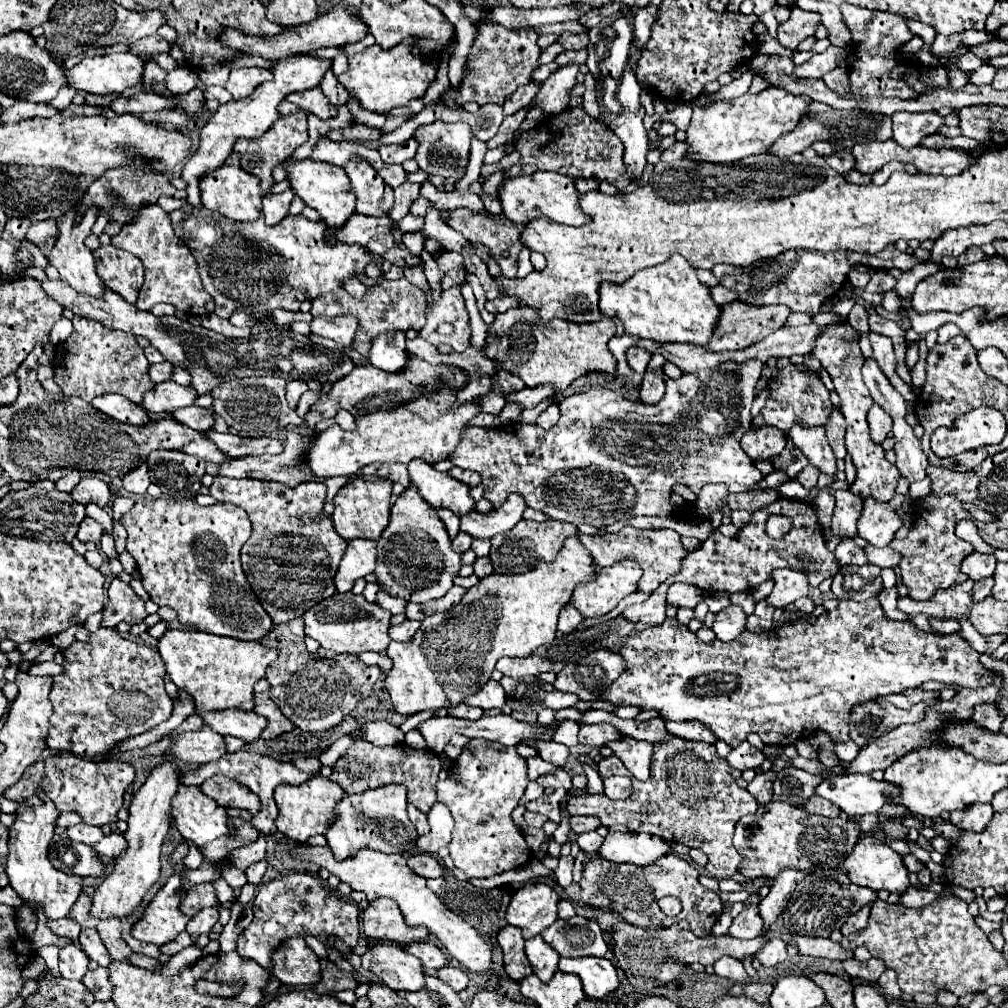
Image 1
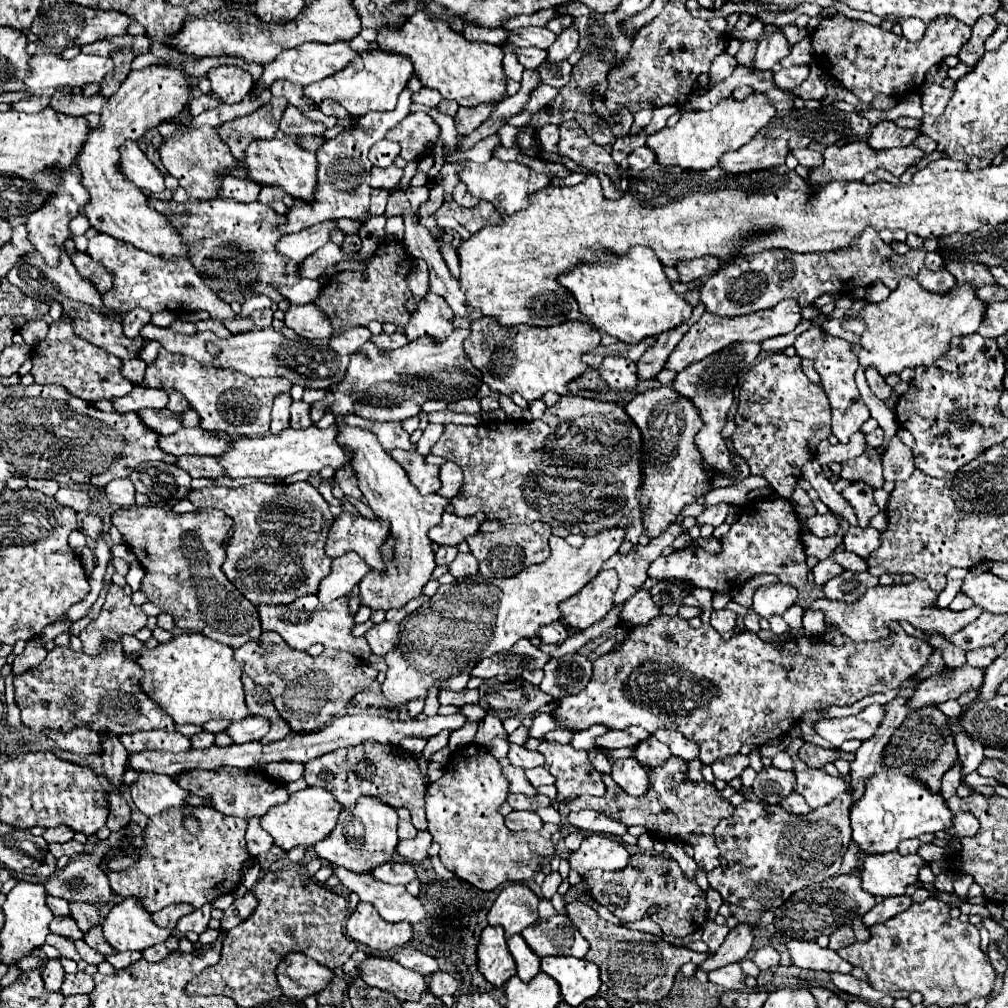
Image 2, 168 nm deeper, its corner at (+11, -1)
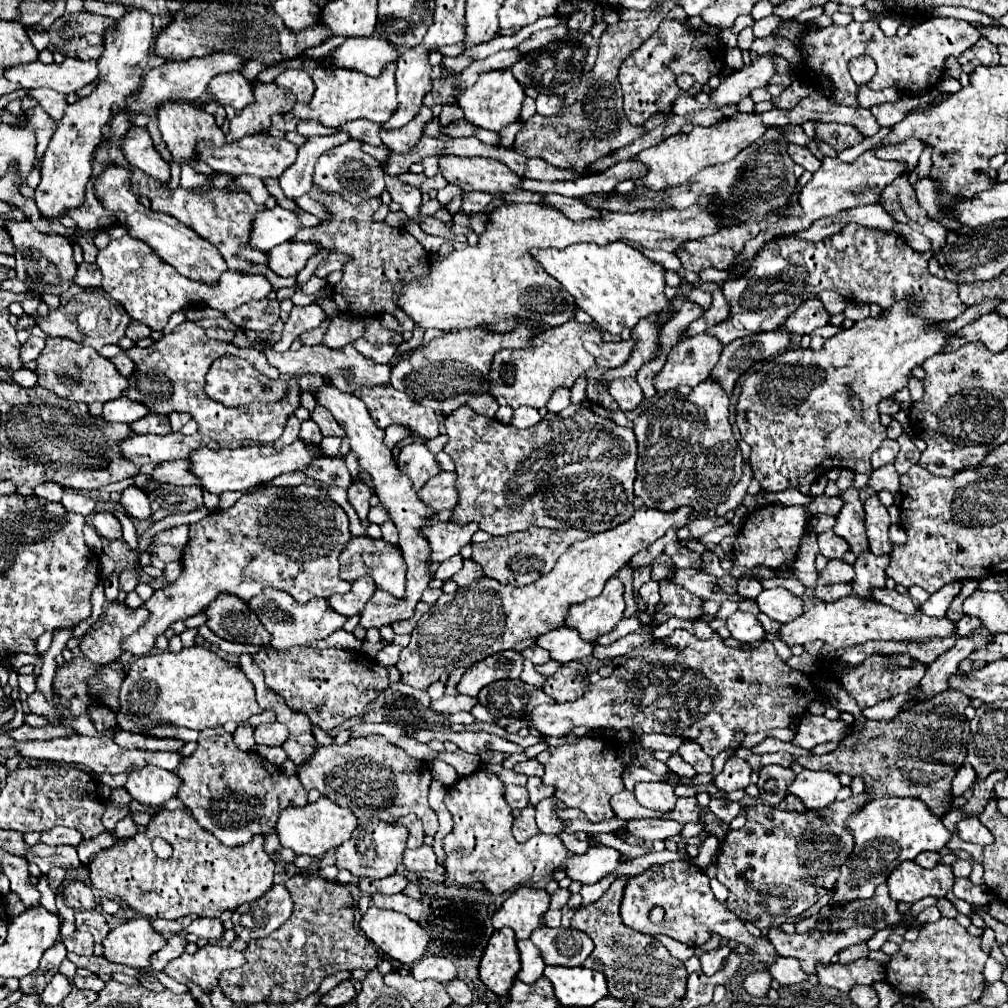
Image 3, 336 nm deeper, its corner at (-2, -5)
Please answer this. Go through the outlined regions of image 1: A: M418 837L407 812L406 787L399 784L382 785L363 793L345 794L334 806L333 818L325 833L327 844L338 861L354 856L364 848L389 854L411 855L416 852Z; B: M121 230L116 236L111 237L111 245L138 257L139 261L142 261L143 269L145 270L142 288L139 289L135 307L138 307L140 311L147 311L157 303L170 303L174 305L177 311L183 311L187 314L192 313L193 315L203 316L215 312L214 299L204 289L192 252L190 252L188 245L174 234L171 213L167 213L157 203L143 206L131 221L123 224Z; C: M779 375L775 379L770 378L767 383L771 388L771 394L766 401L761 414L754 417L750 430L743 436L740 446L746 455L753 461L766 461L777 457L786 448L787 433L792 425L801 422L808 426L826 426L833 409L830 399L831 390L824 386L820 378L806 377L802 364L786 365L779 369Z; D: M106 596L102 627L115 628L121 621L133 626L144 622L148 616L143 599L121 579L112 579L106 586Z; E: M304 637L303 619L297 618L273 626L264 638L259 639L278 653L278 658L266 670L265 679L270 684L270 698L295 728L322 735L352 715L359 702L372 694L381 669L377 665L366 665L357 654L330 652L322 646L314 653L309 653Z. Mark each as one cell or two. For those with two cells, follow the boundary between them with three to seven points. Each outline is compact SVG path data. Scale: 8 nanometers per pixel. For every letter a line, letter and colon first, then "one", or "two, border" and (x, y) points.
A: one
B: one
C: two, border (761, 413), (762, 419), (767, 424), (782, 430), (786, 434)
D: one
E: one

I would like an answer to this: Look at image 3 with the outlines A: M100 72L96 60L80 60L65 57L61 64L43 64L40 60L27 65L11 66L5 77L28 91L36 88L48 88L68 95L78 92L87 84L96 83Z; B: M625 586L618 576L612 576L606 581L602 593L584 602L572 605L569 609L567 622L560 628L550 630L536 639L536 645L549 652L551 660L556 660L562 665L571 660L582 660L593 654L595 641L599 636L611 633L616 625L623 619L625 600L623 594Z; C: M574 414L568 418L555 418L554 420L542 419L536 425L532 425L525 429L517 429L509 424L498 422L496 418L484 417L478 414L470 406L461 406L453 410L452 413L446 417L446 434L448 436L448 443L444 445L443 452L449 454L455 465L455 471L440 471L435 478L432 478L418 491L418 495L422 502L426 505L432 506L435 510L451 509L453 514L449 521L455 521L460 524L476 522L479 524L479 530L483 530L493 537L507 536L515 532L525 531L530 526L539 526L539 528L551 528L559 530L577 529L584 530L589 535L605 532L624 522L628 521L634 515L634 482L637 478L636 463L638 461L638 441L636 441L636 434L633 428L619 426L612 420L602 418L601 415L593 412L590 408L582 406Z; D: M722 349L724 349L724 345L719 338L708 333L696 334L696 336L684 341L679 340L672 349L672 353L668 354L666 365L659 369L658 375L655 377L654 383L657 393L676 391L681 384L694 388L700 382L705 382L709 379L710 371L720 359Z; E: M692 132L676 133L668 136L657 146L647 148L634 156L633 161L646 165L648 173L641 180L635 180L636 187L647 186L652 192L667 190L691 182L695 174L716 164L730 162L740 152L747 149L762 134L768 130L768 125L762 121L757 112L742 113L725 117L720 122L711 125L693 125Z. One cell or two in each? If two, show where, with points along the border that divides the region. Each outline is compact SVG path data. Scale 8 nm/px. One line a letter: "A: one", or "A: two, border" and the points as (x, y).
A: one
B: two, border (565, 625), (574, 628), (582, 638), (594, 643)
C: two, border (455, 471), (458, 498), (452, 509)
D: one
E: one

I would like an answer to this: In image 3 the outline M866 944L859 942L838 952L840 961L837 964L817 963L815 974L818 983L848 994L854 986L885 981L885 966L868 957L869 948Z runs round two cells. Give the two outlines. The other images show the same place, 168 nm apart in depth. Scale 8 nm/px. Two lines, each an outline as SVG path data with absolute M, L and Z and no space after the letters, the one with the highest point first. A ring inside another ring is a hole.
M859 942L844 948L844 950L838 952L838 958L840 963L848 964L852 961L858 960L859 958L866 958L869 956L869 948L866 945L867 942Z
M866 957L848 964L817 963L815 974L820 985L833 987L840 993L848 994L854 986L872 985L876 981L885 981L884 968L882 964Z

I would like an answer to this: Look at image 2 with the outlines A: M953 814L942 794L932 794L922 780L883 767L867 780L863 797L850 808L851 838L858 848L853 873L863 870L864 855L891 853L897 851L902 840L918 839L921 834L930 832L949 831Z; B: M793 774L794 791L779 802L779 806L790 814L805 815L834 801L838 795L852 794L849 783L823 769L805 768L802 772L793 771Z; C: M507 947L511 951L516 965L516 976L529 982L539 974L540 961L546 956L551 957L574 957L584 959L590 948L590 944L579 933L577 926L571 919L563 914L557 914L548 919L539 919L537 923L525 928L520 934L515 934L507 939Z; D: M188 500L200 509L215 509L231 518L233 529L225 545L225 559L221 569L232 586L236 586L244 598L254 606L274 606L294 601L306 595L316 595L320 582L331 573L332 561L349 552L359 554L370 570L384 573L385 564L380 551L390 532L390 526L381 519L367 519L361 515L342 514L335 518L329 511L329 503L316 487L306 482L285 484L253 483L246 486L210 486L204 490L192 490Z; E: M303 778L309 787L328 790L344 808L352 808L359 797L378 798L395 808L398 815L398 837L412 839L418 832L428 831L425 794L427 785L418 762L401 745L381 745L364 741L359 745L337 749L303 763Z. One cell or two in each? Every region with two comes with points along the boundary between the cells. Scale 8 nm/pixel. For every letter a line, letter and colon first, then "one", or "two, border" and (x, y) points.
A: one
B: two, border (793, 791), (798, 793), (811, 809)
C: two, border (520, 934), (525, 943), (541, 958)
D: two, border (335, 518), (327, 532), (323, 549), (332, 560)
E: two, border (396, 809), (403, 807), (409, 813), (410, 821), (418, 831)

